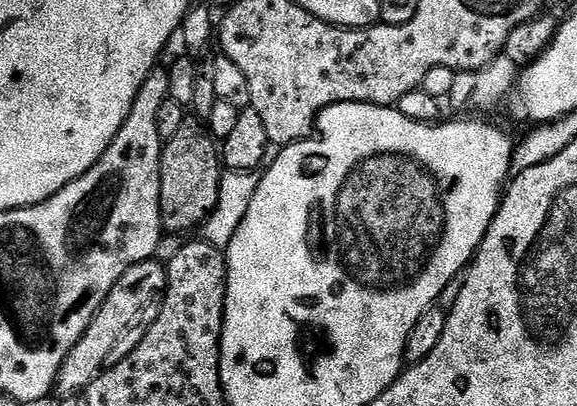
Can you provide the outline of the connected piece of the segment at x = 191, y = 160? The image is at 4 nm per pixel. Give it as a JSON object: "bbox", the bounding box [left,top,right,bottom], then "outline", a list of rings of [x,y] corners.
{"bbox":[161,117,225,236],"outline":[[[184,117],[181,128],[173,140],[164,142],[161,156],[161,220],[167,234],[187,236],[190,230],[198,231],[217,208],[221,196],[221,180],[225,167],[216,139],[211,137],[204,119]]]}

